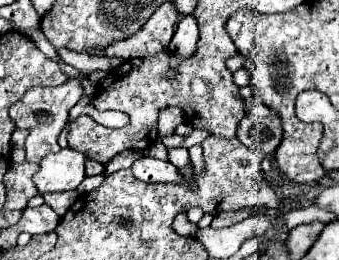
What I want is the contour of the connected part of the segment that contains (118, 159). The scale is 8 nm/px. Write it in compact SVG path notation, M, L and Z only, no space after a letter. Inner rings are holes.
M125 150L116 155L105 165L105 174L109 175L120 169L131 168L133 162L139 159L139 157L142 157L141 150L135 150L135 153L134 150Z

